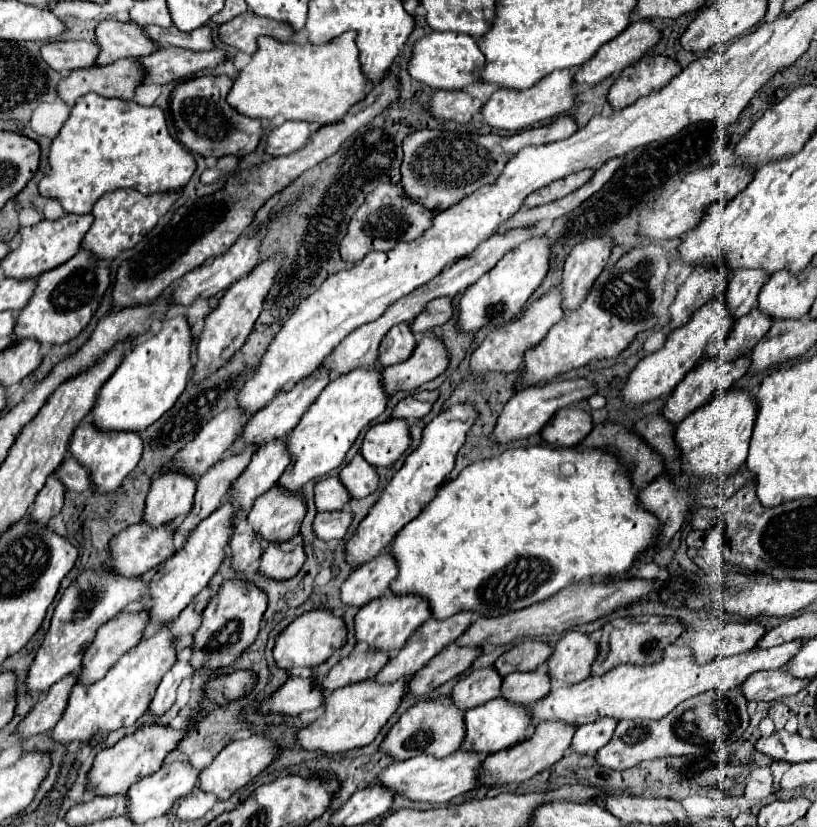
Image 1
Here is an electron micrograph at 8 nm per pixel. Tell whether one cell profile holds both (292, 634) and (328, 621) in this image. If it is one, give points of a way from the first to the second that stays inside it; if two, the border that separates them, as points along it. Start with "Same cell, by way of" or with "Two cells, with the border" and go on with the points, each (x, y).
Same cell, by way of (311, 622)

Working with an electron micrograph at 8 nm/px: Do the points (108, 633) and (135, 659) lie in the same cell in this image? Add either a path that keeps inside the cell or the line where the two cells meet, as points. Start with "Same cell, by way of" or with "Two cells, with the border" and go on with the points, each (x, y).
Two cells, with the border (76, 684), (91, 686), (94, 682), (104, 678), (110, 671), (110, 668), (126, 652), (129, 652), (141, 642), (148, 629)

